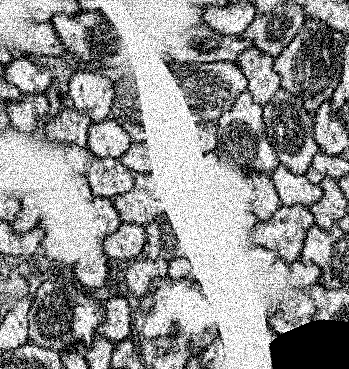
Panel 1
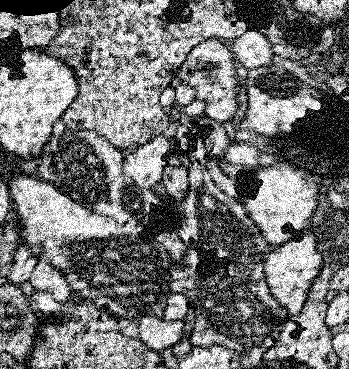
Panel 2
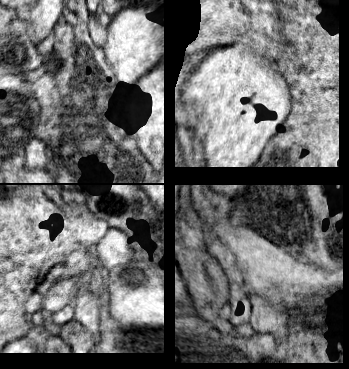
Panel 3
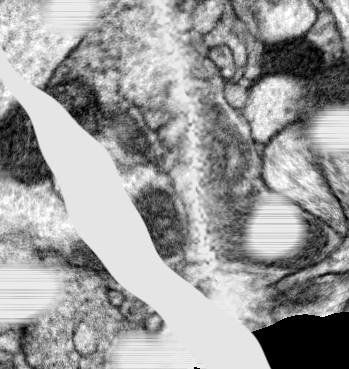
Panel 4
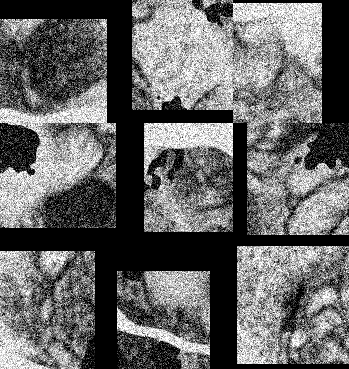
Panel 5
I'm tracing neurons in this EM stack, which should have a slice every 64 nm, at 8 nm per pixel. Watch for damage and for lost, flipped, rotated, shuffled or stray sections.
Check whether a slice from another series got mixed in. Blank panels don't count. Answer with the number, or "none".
1

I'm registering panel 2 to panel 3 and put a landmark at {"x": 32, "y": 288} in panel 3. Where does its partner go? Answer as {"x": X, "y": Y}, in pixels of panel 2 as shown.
{"x": 168, "y": 82}

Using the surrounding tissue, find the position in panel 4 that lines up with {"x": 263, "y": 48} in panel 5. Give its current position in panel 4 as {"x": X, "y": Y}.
{"x": 16, "y": 225}

